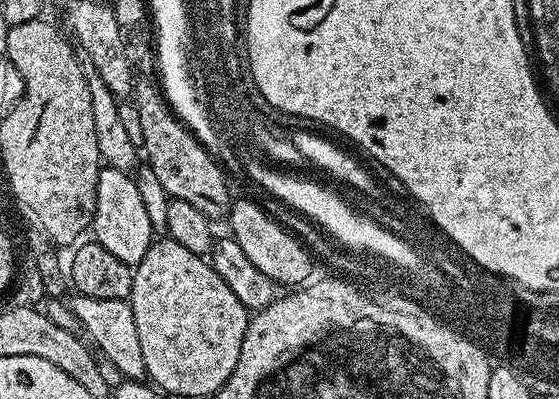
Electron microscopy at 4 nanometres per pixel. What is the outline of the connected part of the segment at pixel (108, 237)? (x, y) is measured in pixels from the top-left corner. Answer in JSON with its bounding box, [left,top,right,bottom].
[91,168,155,267]

